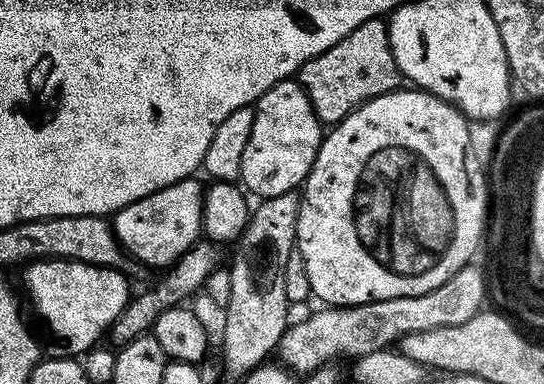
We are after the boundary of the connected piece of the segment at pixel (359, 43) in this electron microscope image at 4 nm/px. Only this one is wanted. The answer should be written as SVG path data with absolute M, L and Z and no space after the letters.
M379 17L359 23L359 27L355 27L351 35L343 35L335 47L327 47L327 51L315 55L315 59L307 59L307 63L297 70L295 79L303 87L307 99L311 99L311 107L322 126L338 125L363 102L392 93L402 84L403 78L391 51L388 24Z

